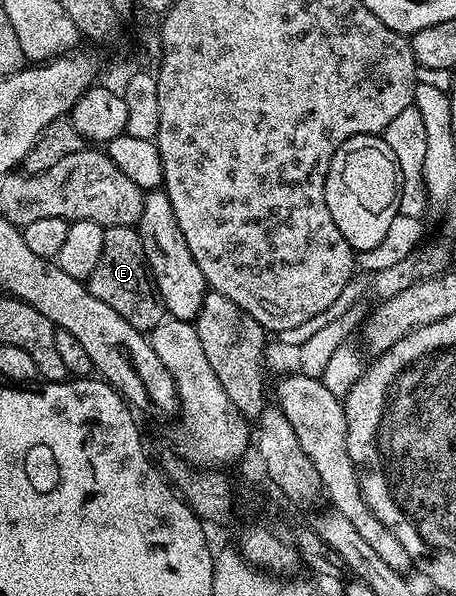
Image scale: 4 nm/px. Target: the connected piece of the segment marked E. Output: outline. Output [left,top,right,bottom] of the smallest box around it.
[87,226,167,333]

